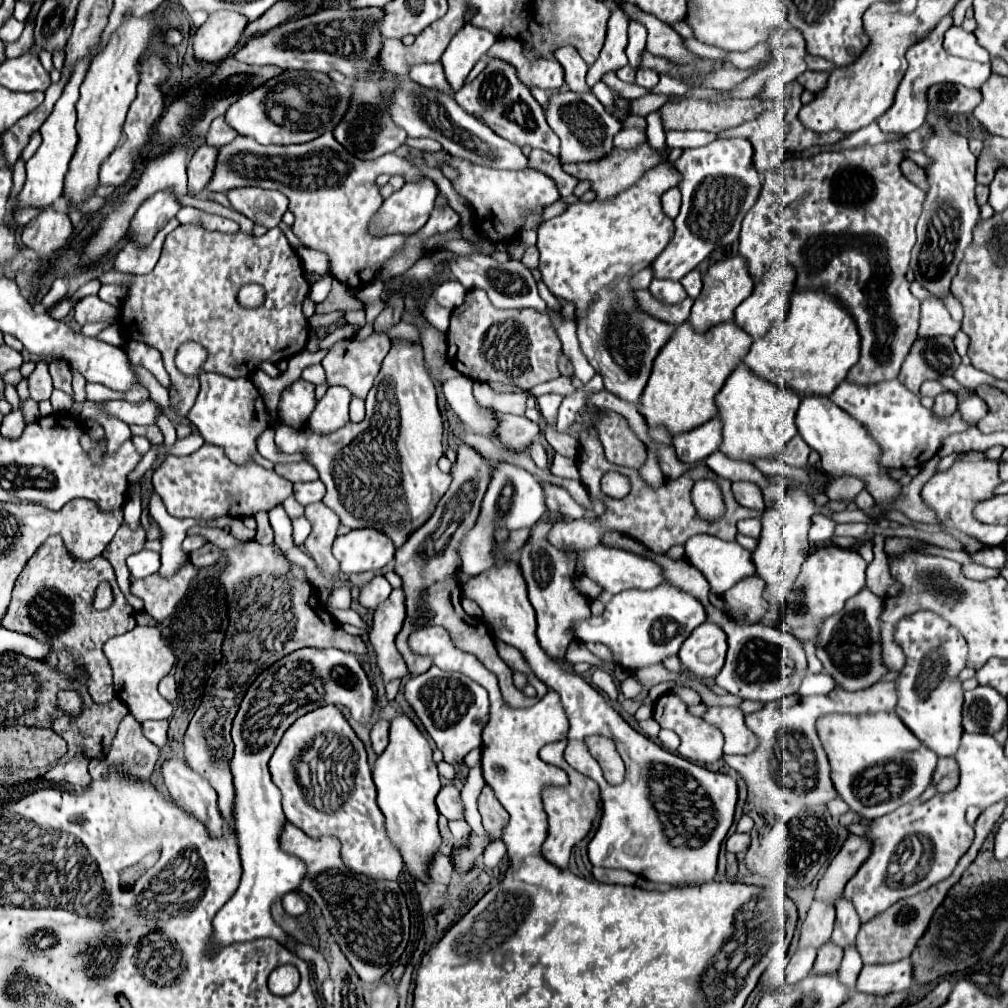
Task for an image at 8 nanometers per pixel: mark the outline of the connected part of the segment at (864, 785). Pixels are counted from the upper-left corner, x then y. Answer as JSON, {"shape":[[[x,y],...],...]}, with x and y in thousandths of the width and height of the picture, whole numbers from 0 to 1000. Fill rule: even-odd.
{"shape":[[[827,707],[827,709],[813,711],[810,723],[823,755],[823,763],[825,763],[823,771],[831,791],[841,797],[843,805],[851,807],[857,813],[869,813],[873,809],[885,807],[897,797],[911,793],[925,775],[927,759],[931,751],[923,743],[919,743],[919,739],[915,739],[915,735],[911,735],[907,727],[903,727],[903,723],[899,723],[899,719],[893,715],[889,707],[867,707],[867,709],[829,709]],[[905,735],[909,737],[907,743],[895,743],[893,737],[905,737]]]}

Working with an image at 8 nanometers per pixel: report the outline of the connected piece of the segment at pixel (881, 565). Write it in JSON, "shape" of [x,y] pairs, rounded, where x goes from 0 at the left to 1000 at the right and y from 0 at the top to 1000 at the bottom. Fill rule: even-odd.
{"shape":[[[869,531],[867,534],[867,557],[861,561],[861,574],[859,574],[859,582],[869,588],[871,592],[881,592],[887,590],[891,586],[891,580],[887,578],[885,570],[881,568],[881,555],[877,549],[878,535],[874,531]]]}

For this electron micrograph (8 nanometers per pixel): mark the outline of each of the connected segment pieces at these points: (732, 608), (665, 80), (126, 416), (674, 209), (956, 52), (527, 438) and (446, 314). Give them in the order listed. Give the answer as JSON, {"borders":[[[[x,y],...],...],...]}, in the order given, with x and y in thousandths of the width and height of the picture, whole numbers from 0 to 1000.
{"borders":[[[[746,570],[738,576],[730,578],[726,584],[718,588],[718,604],[722,612],[728,612],[732,618],[752,618],[756,616],[756,586],[758,578]]],[[[657,74],[655,76],[655,82],[646,89],[648,93],[660,93],[665,94],[665,92],[675,92],[675,94],[681,94],[681,90],[685,90],[687,86],[683,86],[683,82],[677,78],[669,78],[665,74]]],[[[151,396],[139,402],[125,400],[125,398],[103,398],[103,402],[111,414],[117,414],[125,422],[151,422],[155,416],[155,408],[157,408]]],[[[672,186],[664,188],[656,195],[657,207],[665,217],[673,213],[676,204],[676,191]]],[[[944,25],[938,31],[937,49],[946,57],[964,59],[964,61],[972,61],[972,63],[980,63],[982,61],[982,55],[978,53],[978,49],[974,49],[968,43],[968,37],[962,31],[956,31],[954,27],[948,27],[948,25]]],[[[496,410],[494,416],[496,416],[494,438],[508,443],[508,445],[520,447],[536,432],[534,422],[530,418],[526,418],[526,416],[522,416],[522,414]]],[[[425,295],[423,303],[421,303],[421,314],[437,328],[444,326],[444,316],[446,316],[446,309],[442,309],[438,303],[435,303],[431,299],[431,295]]]]}

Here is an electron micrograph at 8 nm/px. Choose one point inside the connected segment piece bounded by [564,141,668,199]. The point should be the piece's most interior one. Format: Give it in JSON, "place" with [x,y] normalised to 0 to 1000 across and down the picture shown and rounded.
{"place":[608,173]}

